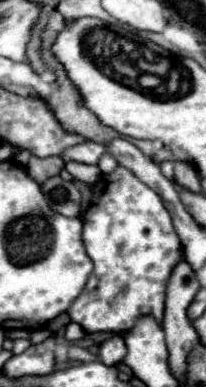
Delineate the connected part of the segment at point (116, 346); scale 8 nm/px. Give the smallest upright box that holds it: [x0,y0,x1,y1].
[99,337,125,367]

